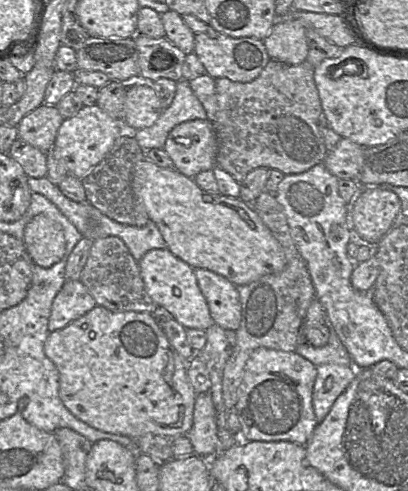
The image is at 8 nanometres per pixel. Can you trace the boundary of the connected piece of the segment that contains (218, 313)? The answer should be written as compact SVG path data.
M196 268L194 273L214 323L236 332L242 317L238 287L224 276L207 269Z

